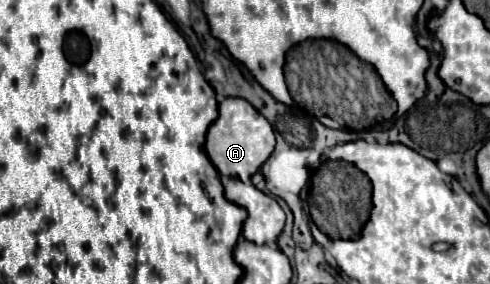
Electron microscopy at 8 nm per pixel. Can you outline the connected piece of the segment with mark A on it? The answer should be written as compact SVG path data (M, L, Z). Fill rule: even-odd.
M227 97L219 105L219 117L207 131L205 151L221 175L237 177L243 183L249 183L251 175L267 161L273 147L273 127L265 121L265 117L261 117L261 113L257 113L257 109L253 109L253 105L239 97Z

